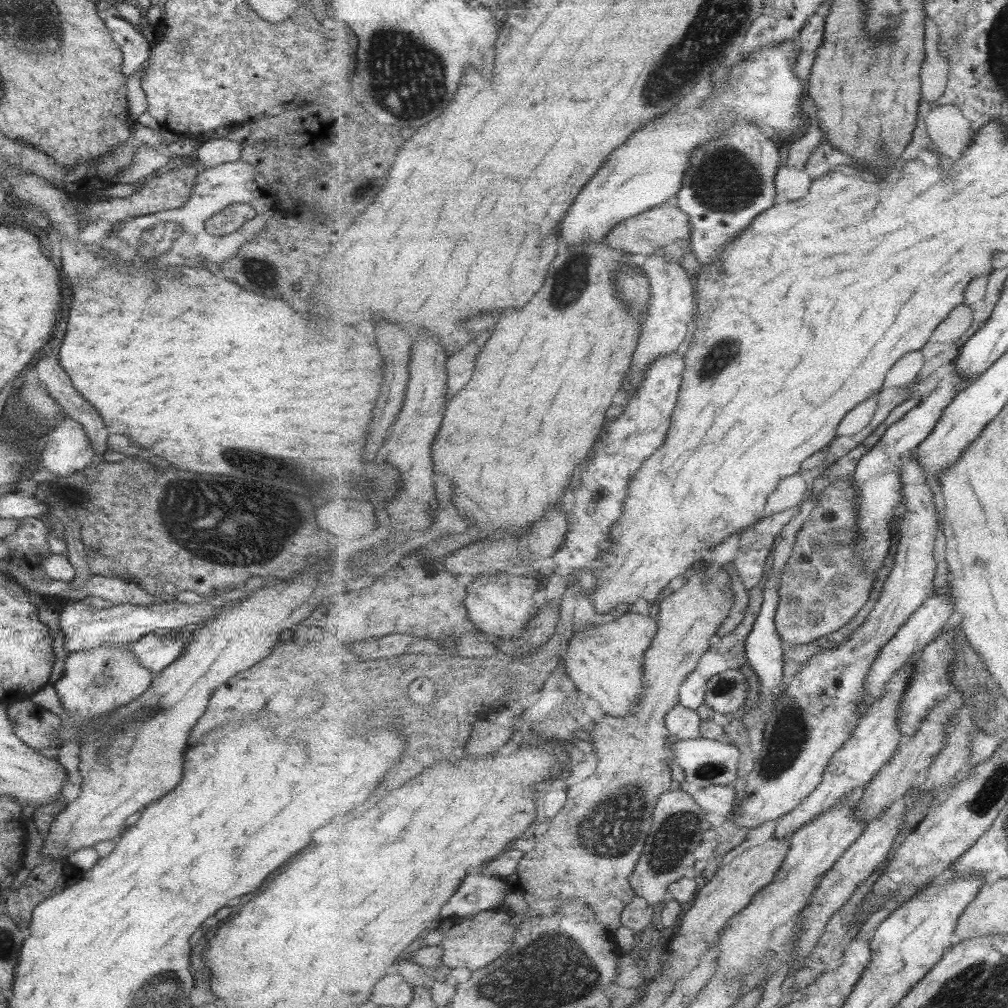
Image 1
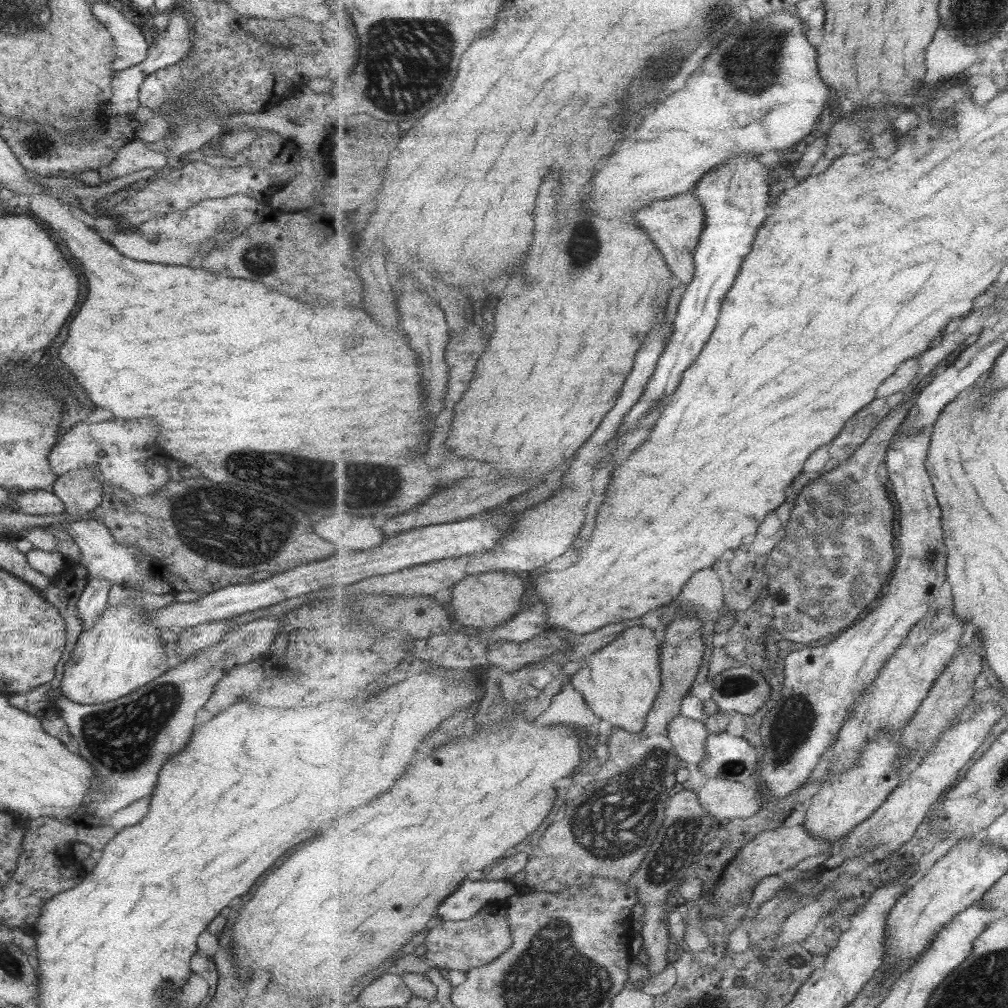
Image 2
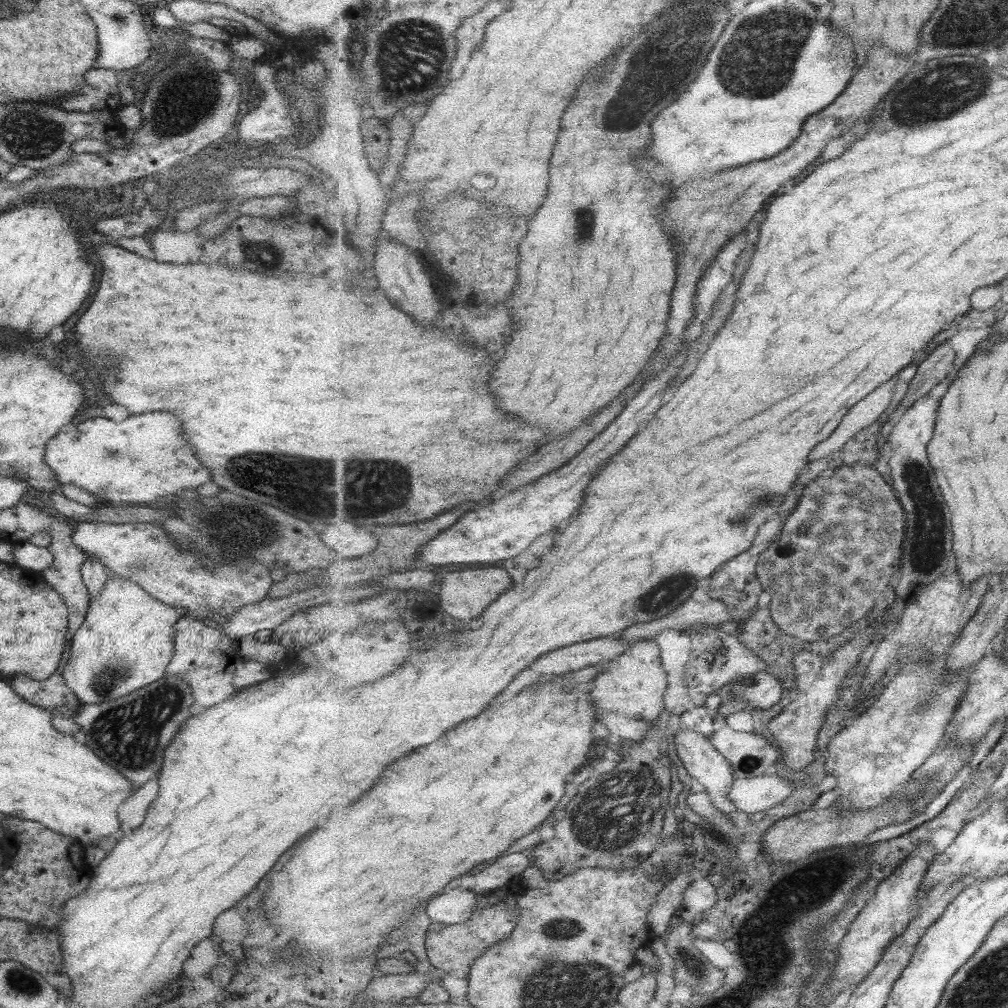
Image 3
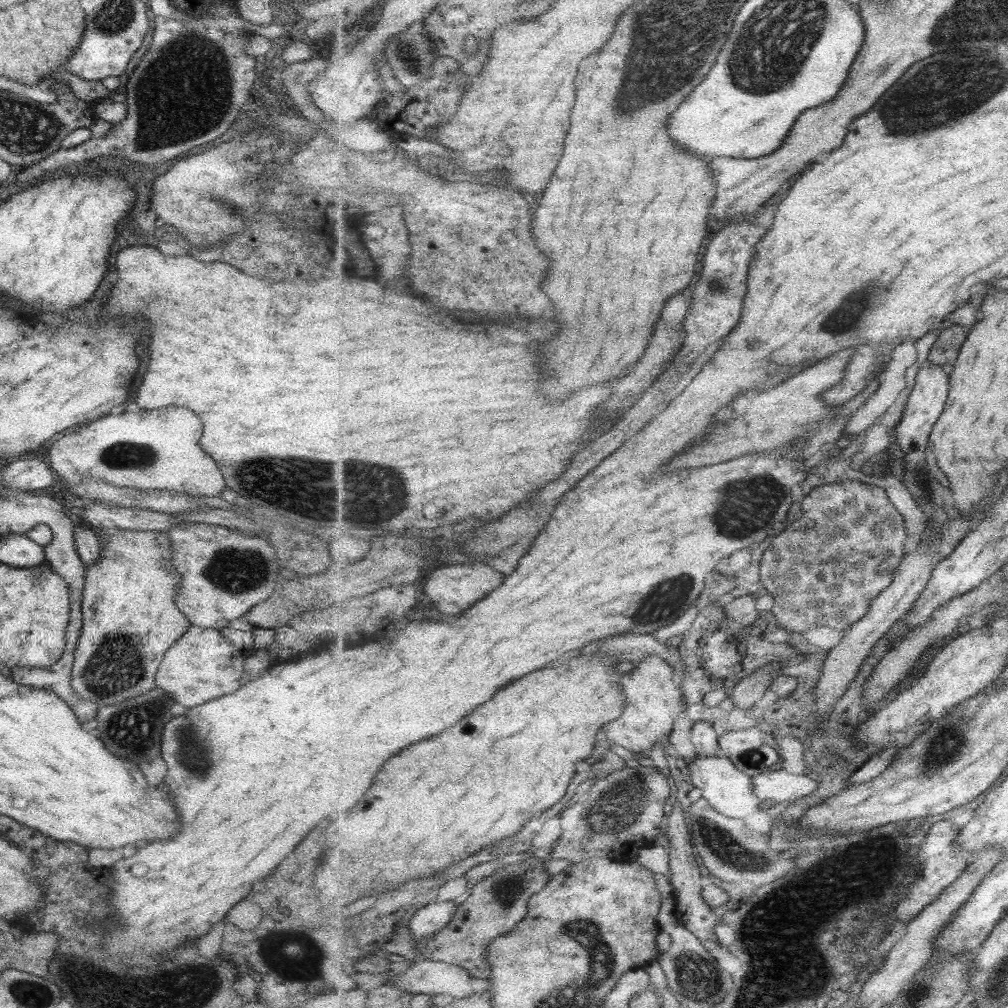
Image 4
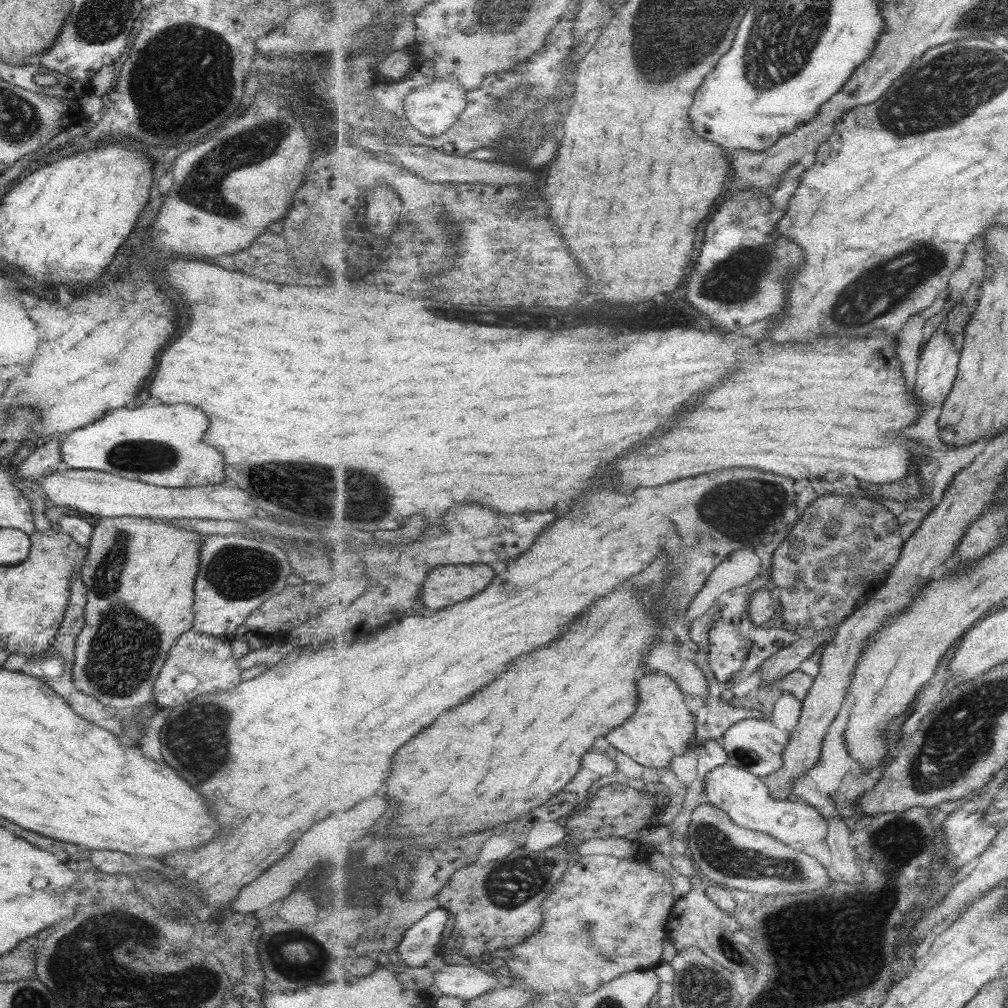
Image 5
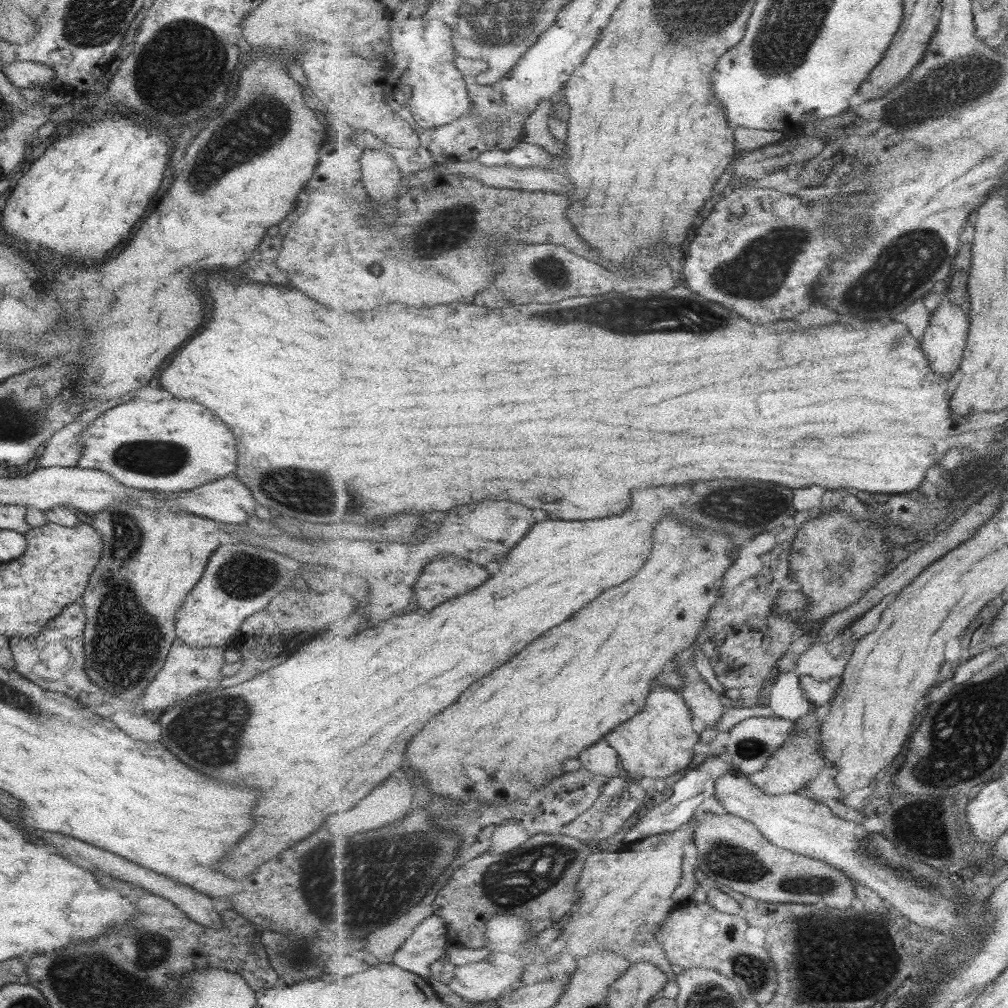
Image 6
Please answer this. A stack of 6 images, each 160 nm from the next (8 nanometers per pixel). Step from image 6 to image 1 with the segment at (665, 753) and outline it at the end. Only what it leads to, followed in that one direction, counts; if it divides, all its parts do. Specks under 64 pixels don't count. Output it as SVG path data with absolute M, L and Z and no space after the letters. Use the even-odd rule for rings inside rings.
M628 611L622 617L614 620L609 618L602 625L580 630L569 639L563 662L566 672L575 681L576 688L585 692L589 698L593 698L605 714L617 717L629 716L633 712L633 708L637 708L638 704L641 704L641 698L645 694L645 653L652 646L658 629L659 624L653 621L649 615Z

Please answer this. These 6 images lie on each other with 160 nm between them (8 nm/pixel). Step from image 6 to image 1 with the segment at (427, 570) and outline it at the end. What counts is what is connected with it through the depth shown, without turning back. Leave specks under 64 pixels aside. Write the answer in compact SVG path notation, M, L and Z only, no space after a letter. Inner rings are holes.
M499 571L481 574L467 585L465 604L468 617L474 626L487 636L498 636L505 640L519 638L538 611L533 594L537 581L528 571Z

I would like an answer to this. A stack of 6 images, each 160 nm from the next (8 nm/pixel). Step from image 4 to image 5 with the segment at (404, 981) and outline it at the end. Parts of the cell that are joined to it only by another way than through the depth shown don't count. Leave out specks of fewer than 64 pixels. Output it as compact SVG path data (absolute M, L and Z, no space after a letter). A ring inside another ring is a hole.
M484 962L480 967L443 964L441 970L434 972L434 984L443 995L469 1000L483 996L500 983L494 970Z

